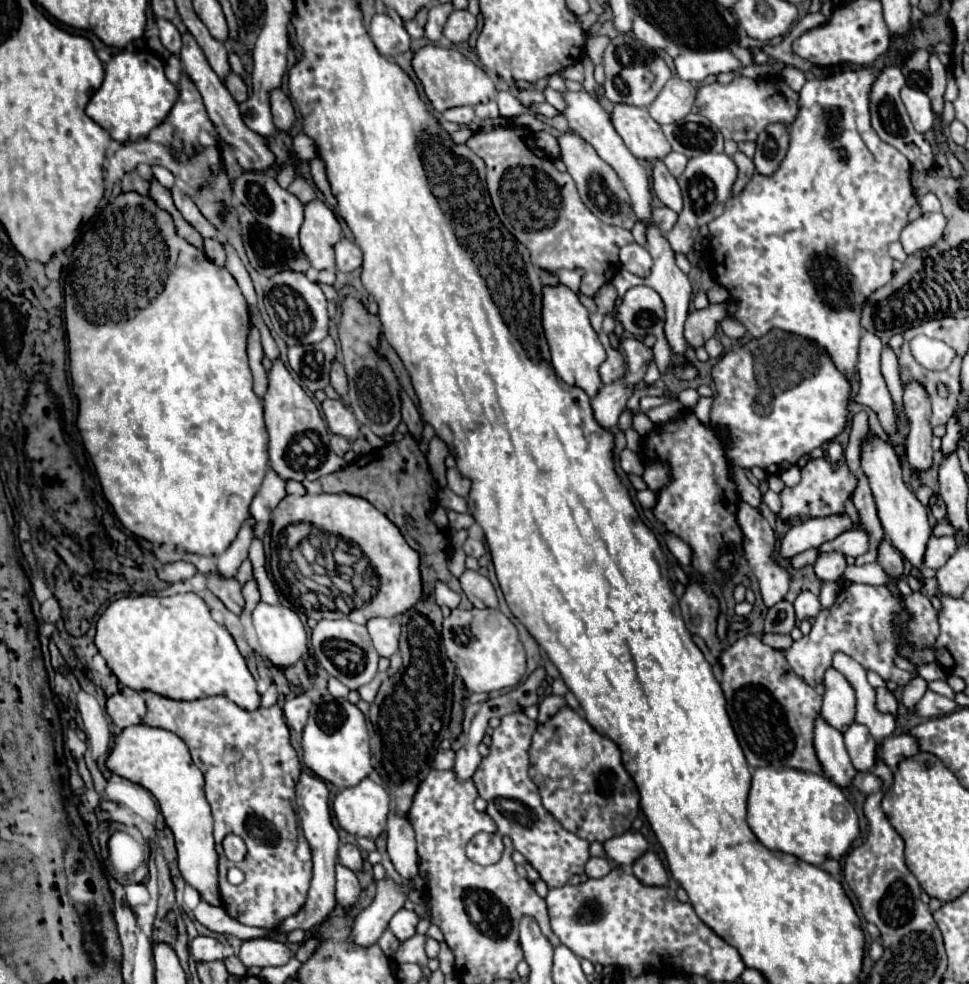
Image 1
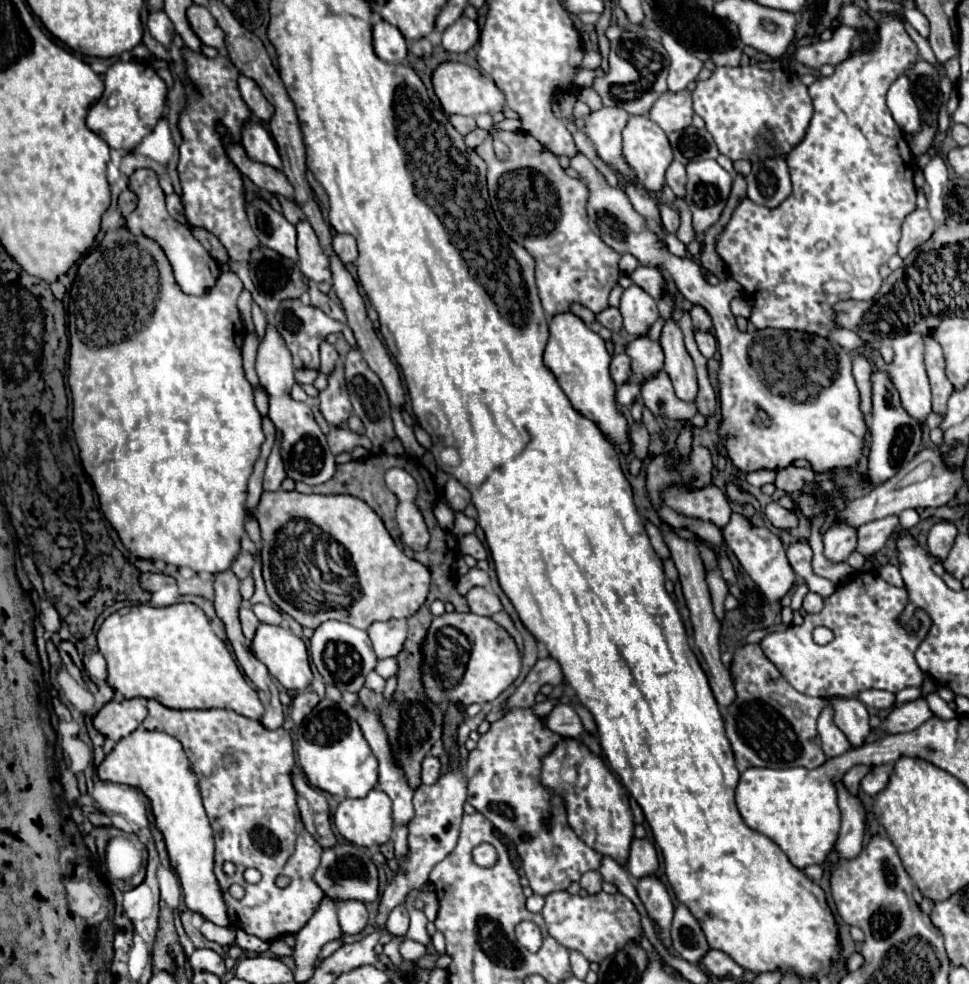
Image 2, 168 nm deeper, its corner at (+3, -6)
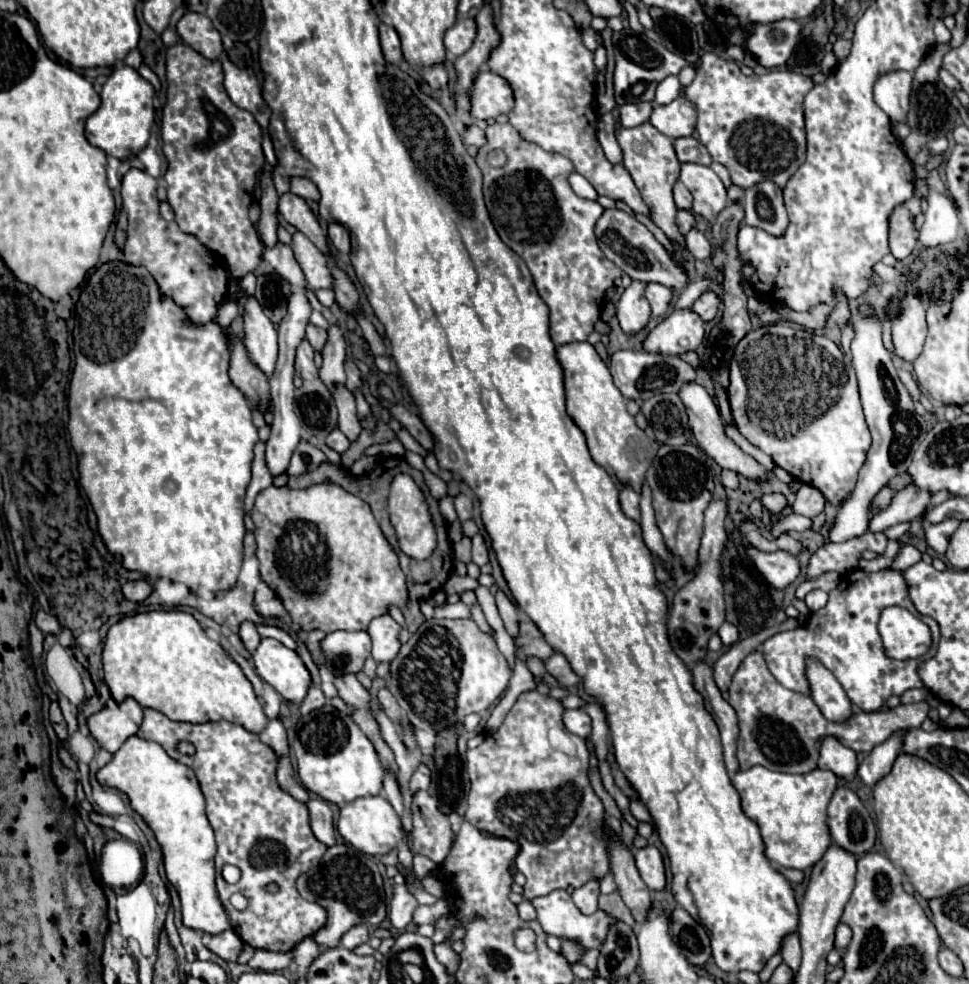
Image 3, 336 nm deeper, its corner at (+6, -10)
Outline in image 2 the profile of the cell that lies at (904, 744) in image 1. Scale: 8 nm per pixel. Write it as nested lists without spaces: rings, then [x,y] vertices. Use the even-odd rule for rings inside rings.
[[[854,766],[850,772],[846,772],[846,776],[842,778],[844,788],[852,794],[858,796],[858,788],[860,788],[860,780],[870,772],[870,766]]]

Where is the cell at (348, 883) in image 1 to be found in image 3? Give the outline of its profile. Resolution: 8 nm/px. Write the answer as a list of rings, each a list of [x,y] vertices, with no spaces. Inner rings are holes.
[[[355,924],[353,928],[349,928],[349,930],[343,934],[341,946],[347,948],[347,950],[353,950],[355,946],[359,946],[359,944],[363,944],[363,942],[367,942],[367,940],[369,940],[369,930],[367,930],[367,926],[365,926],[365,924]]]

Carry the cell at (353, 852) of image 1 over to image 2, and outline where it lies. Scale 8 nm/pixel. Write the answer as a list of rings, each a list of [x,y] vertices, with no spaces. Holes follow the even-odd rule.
[[[336,844],[322,854],[322,862],[314,872],[314,882],[334,902],[358,900],[364,904],[378,900],[378,870],[366,848],[354,844]]]

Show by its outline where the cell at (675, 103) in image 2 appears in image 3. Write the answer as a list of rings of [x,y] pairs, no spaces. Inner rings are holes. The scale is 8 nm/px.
[[[679,96],[665,106],[655,104],[651,112],[651,124],[669,138],[691,136],[695,130],[695,122],[697,110],[685,96]]]

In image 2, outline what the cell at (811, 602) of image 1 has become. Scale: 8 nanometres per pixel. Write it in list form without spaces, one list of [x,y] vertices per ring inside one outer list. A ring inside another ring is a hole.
[[[808,592],[806,598],[804,598],[804,604],[802,604],[802,608],[804,608],[808,614],[820,612],[822,606],[824,606],[824,598],[822,598],[820,594],[814,594],[814,592]]]

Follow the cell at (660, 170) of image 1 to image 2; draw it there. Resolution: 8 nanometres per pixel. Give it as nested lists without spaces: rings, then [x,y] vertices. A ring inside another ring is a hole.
[[[676,198],[674,208],[680,212],[680,220],[682,220],[680,230],[676,232],[676,236],[678,236],[678,238],[680,238],[684,244],[686,244],[688,252],[696,256],[696,254],[700,252],[700,242],[698,242],[696,232],[692,230],[692,212],[688,210],[688,206],[686,206],[686,202],[684,202],[682,198]]]

